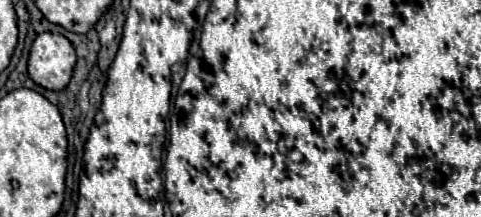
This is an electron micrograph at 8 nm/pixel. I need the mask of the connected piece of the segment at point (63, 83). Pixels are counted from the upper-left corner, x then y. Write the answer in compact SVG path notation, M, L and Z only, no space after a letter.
M41 33L29 55L29 77L43 89L61 91L67 87L77 55L71 41L59 33Z

